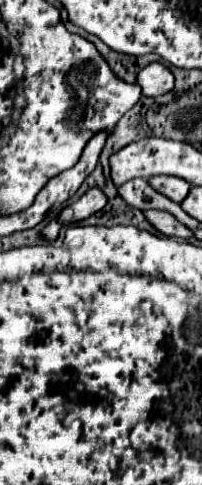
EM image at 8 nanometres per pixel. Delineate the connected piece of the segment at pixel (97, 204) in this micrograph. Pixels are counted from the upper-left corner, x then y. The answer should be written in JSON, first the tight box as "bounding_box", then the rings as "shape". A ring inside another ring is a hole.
{"bounding_box":[71,187,107,221],"shape":[[[93,187],[93,189],[89,189],[79,201],[71,203],[71,209],[73,209],[75,219],[79,221],[79,219],[87,219],[87,217],[91,217],[93,213],[101,211],[101,209],[105,207],[105,203],[107,203],[105,193],[103,193],[101,189],[97,189],[97,187]]]}

